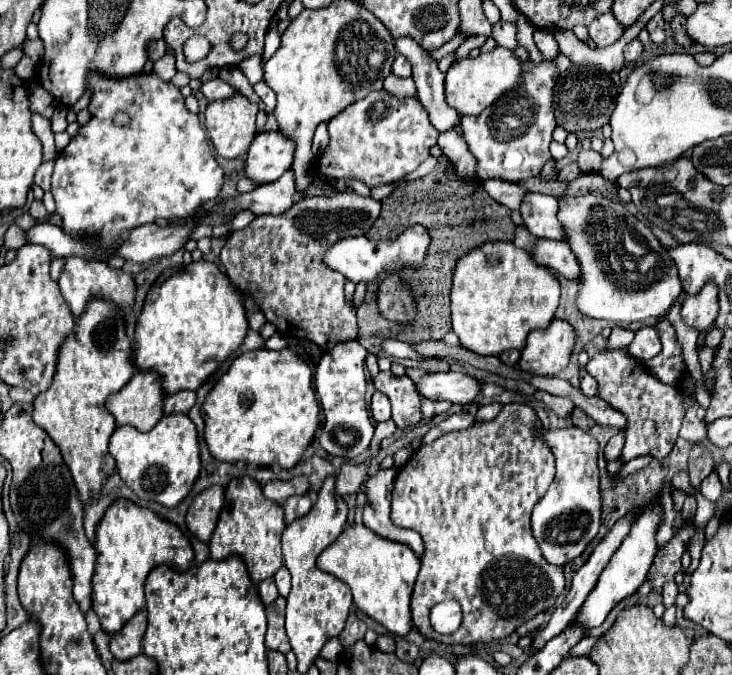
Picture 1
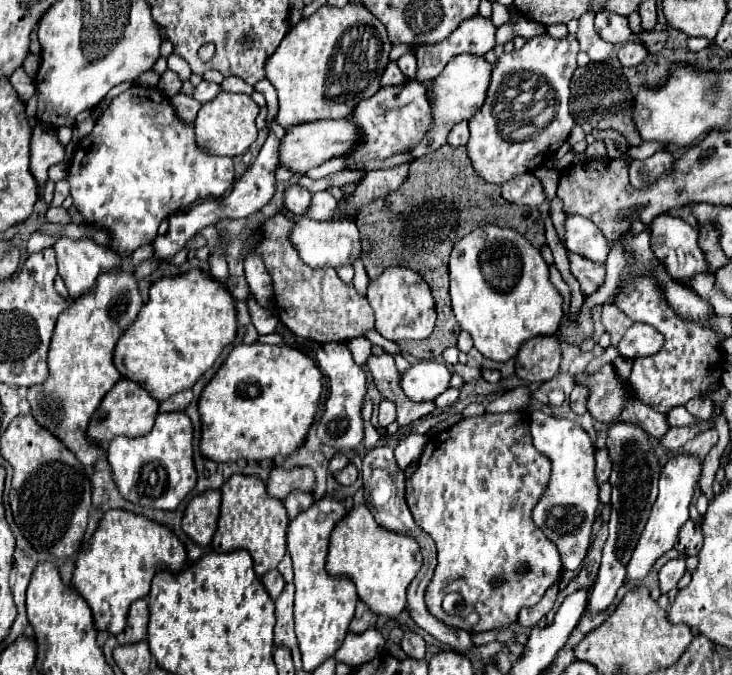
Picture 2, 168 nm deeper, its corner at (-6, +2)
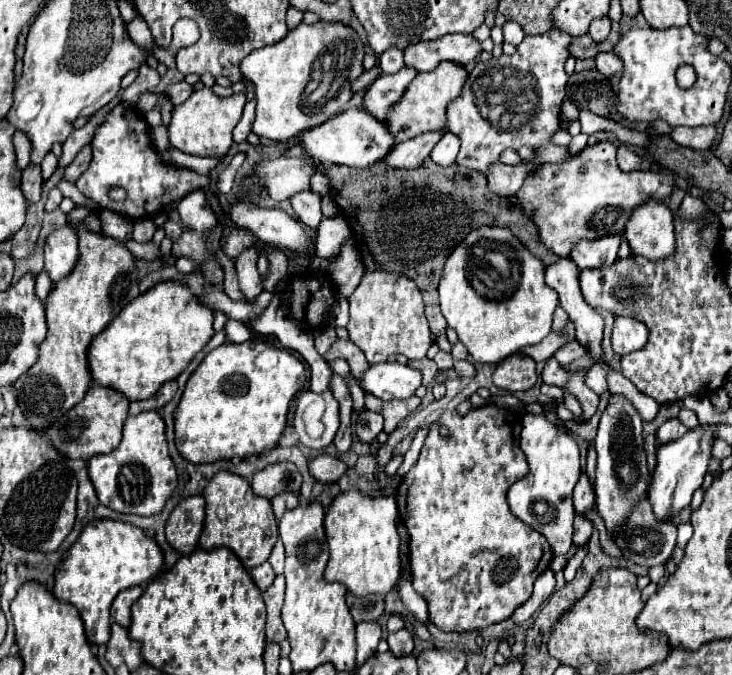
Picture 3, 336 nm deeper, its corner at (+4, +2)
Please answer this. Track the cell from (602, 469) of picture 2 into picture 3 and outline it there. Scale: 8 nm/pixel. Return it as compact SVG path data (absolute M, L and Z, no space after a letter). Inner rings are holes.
M586 472L580 474L578 484L574 488L574 506L576 506L576 512L586 512L594 506L594 486Z

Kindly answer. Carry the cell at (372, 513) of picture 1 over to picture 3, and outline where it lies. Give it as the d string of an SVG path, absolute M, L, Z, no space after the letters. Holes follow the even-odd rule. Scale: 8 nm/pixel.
M406 556L406 566L404 566L404 574L398 580L398 594L402 598L402 604L408 608L408 612L414 616L416 622L428 626L430 624L430 614L428 614L428 606L424 602L424 598L420 594L416 594L416 590L412 588L412 570L410 570L410 556Z

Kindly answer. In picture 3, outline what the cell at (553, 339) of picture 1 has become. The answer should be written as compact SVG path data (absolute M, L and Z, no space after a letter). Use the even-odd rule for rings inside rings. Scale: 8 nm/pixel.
M512 354L498 364L492 380L494 380L494 386L508 392L530 390L538 380L536 362L526 354Z

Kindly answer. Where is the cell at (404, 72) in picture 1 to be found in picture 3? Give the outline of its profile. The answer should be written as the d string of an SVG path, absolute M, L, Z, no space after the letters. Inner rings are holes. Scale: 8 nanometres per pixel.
M390 48L388 52L380 54L380 68L384 74L394 74L398 70L404 68L404 54L402 50L396 50L396 48Z

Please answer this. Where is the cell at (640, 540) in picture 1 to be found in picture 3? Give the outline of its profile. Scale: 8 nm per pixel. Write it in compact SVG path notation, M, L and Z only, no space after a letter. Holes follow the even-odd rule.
M698 426L690 430L686 436L682 436L676 442L662 444L658 448L658 460L652 474L652 484L648 488L648 500L652 504L652 512L658 522L672 522L672 518L690 506L694 490L702 486L708 462L710 462L710 444L712 444L714 432L712 426Z

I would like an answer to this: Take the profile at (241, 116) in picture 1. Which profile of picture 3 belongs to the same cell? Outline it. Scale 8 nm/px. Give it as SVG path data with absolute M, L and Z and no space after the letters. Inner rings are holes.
M200 88L196 90L188 102L180 104L172 112L172 120L168 124L168 140L172 146L176 146L182 152L194 154L194 156L210 156L210 158L222 158L232 148L232 132L236 124L240 122L242 108L246 104L246 94L232 94L232 96L218 96L212 88Z

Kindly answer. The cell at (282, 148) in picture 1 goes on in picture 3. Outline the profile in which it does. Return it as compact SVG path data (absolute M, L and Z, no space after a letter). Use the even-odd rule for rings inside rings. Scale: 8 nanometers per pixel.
M362 108L346 110L330 118L328 122L298 134L298 146L304 148L304 152L316 162L344 164L344 166L354 166L354 168L368 168L376 164L380 158L384 158L384 154L388 154L392 144L394 142L388 128L382 122L376 122L376 118L372 120L370 114L364 114Z

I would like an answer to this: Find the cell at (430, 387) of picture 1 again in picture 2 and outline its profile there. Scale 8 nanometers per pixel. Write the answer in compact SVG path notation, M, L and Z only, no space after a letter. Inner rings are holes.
M424 360L408 366L406 372L400 374L402 392L414 402L434 400L438 394L448 390L450 372L444 364Z

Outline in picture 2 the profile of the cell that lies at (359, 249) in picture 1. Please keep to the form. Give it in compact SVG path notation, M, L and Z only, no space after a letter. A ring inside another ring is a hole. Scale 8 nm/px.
M300 218L294 222L290 230L290 240L292 246L298 250L300 258L308 266L342 266L342 264L352 264L354 260L360 258L360 236L358 228L354 222L346 220L330 220L330 222L320 222L320 220L310 220L310 218Z

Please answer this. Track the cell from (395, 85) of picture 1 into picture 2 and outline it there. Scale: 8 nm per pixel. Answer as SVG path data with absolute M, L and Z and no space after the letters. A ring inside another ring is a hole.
M390 62L382 74L382 86L400 86L406 82L406 76L398 70L396 62Z

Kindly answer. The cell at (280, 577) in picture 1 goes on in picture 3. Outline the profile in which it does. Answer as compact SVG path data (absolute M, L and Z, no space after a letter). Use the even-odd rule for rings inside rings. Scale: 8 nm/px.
M278 540L276 546L272 548L272 554L270 554L268 562L272 564L272 568L274 568L276 574L282 574L282 570L284 570L284 546L282 546L280 540Z

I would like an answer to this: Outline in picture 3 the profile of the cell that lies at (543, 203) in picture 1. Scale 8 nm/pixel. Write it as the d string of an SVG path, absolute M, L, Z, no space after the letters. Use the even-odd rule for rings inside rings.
M604 236L598 240L578 240L570 252L570 258L578 268L602 268L610 266L618 258L620 236Z

